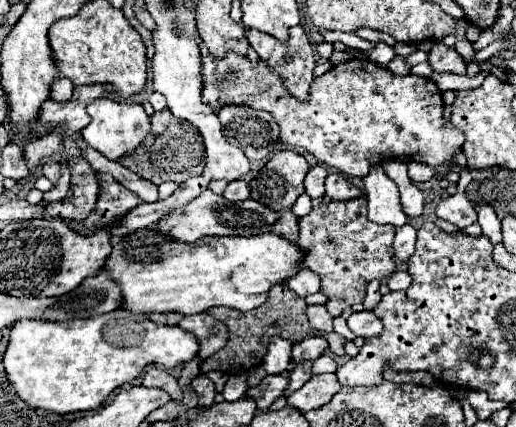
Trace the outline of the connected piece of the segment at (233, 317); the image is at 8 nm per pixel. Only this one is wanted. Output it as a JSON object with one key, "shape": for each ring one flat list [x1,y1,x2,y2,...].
{"shape":[[275,285,275,287,269,291,269,299,267,299,261,307,251,309,251,311,245,311,245,313,243,313,243,311,235,311,235,309,223,309,223,313,221,313,217,307,211,309,209,313,215,315,217,319,221,319,221,321,229,327,229,341,227,341,227,345,225,345,219,353,211,355,211,357,203,363,201,371,207,373,207,371,215,369,215,371,223,371,223,373,227,373,227,375,249,373,251,369,255,369,257,365,263,363,263,357,265,357,265,353,267,353,269,339,271,339,273,335,283,337,283,339,291,339,291,341,303,341,303,339,307,339,307,337,319,335,319,337,325,337,325,339,327,339,329,349,331,349,331,353,333,353,335,357,345,357,345,347,343,347,343,345,345,345,345,337,337,335,335,331,331,331,331,333,311,331,311,325,309,325,309,321,307,321,305,309,307,309,305,299,299,297,299,295,295,295,295,291,291,291,291,289,283,287,283,285]]}

